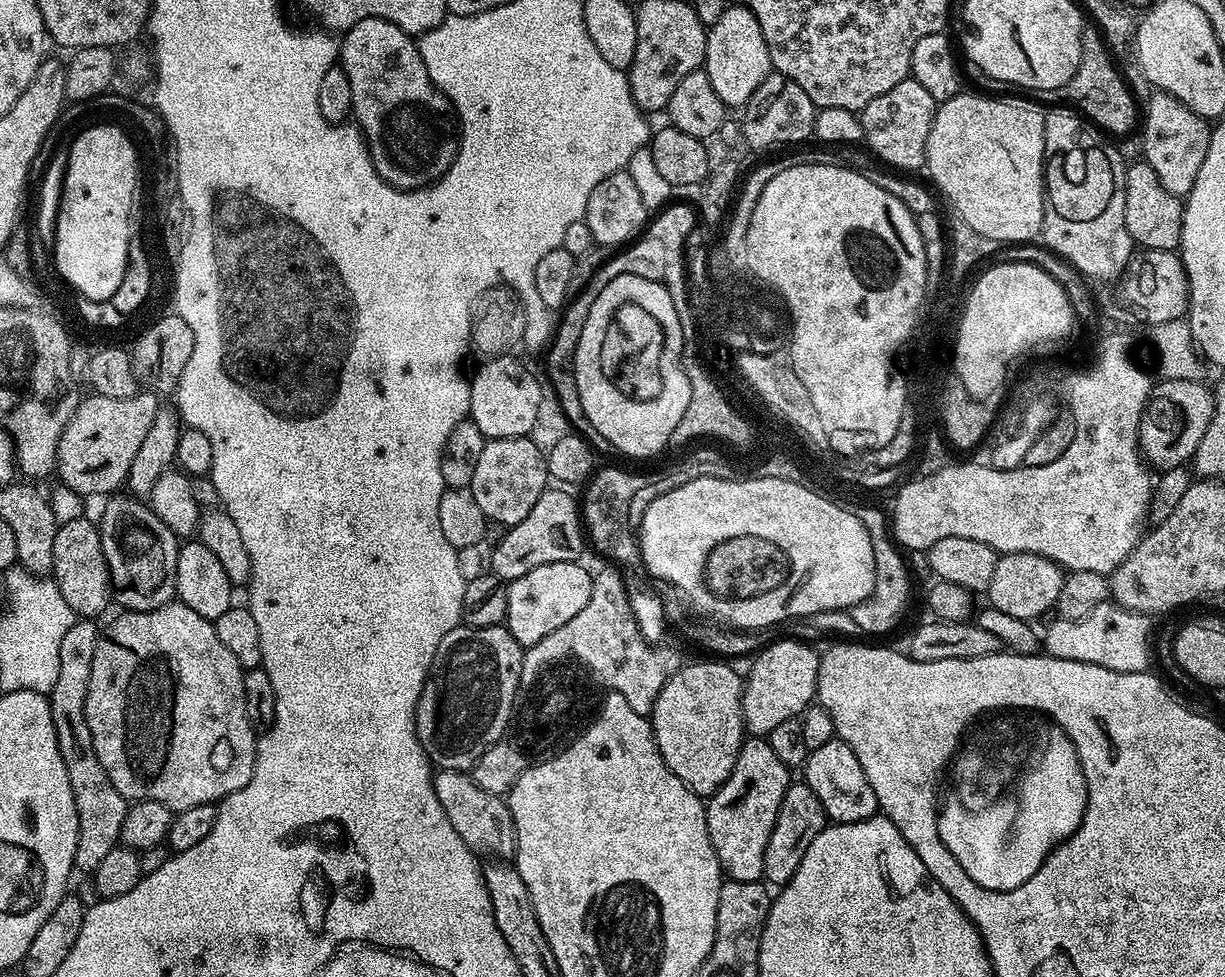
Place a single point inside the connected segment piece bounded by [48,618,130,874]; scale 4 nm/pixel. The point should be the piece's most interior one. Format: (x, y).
(101, 808)

